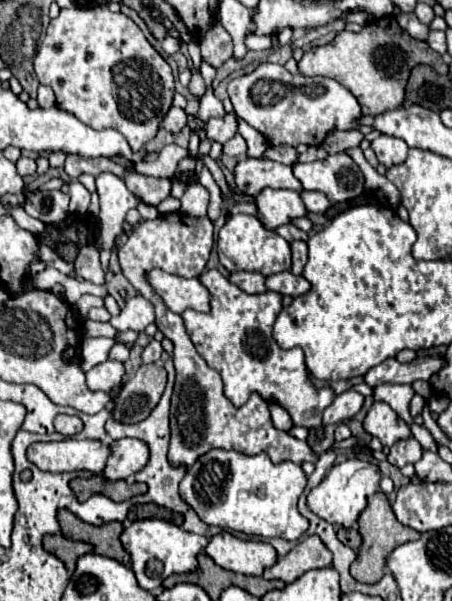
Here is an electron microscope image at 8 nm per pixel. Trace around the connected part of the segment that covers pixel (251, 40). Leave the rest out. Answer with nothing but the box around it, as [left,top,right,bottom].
[246,34,272,50]

